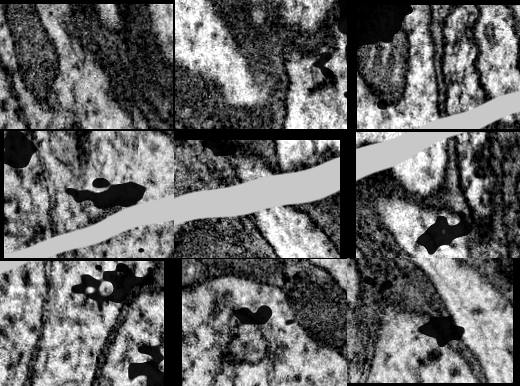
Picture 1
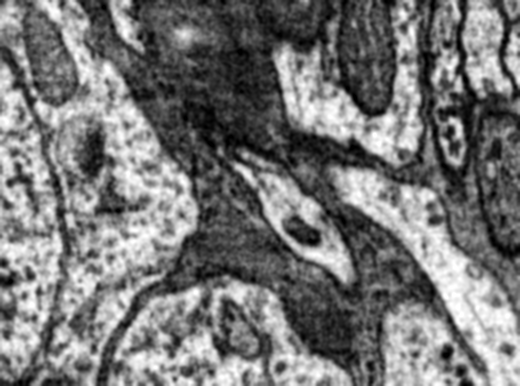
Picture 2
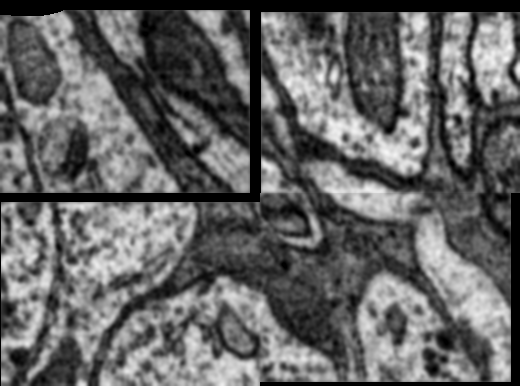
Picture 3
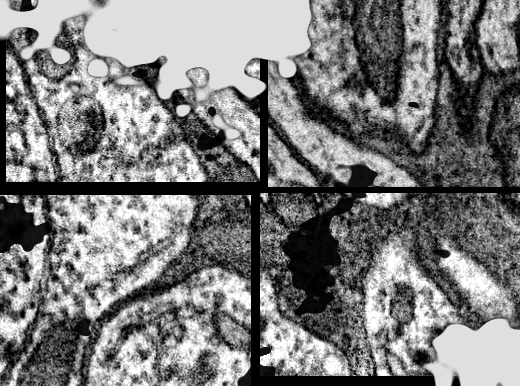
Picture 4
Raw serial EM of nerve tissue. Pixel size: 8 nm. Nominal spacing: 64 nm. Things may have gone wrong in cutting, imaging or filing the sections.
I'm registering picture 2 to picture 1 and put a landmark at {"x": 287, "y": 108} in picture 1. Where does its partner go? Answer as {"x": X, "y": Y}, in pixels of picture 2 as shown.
{"x": 281, "y": 121}

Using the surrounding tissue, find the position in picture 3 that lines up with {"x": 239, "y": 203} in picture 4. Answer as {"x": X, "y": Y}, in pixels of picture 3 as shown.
{"x": 249, "y": 211}

